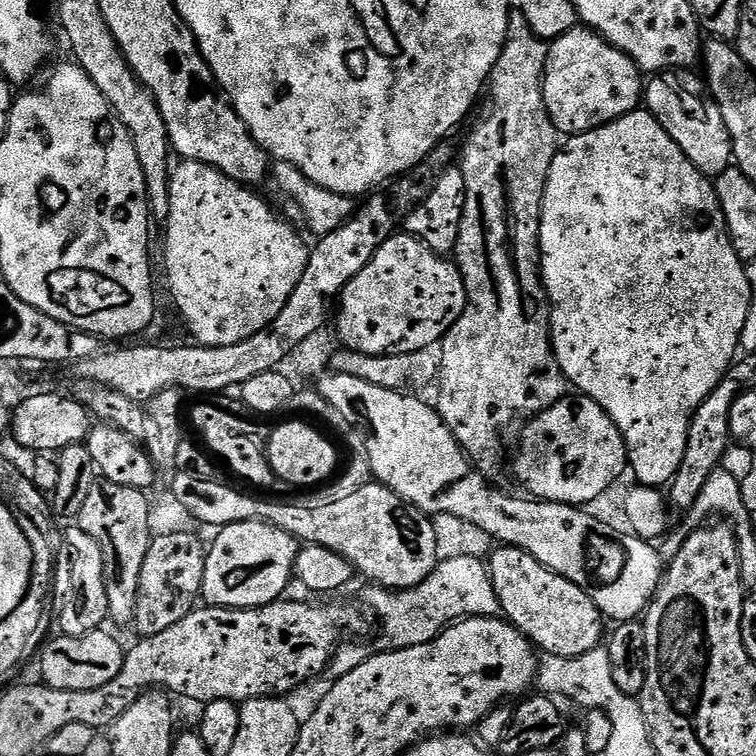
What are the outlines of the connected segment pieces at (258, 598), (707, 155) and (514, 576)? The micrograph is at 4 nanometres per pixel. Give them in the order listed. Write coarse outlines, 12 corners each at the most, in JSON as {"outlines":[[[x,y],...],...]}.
{"outlines":[[[261,520],[215,533],[202,600],[274,604],[301,545]],[[699,71],[647,77],[643,107],[709,178],[730,130]],[[507,546],[486,563],[500,612],[541,653],[601,647],[583,588]]]}

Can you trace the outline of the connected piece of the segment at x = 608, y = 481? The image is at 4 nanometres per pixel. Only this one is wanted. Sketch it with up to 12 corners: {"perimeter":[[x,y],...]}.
{"perimeter":[[589,396],[520,432],[512,472],[529,497],[592,506],[628,447]]}

